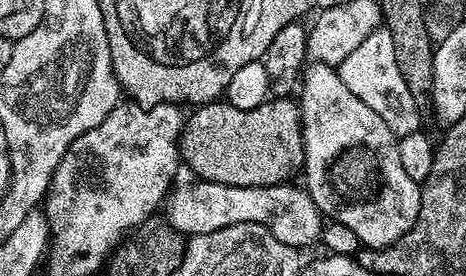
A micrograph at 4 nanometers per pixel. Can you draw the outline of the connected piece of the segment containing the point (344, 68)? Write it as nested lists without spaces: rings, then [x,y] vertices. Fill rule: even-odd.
[[[375,29],[344,61],[336,68],[339,77],[344,81],[344,85],[372,109],[372,113],[380,113],[384,125],[392,129],[395,136],[401,137],[419,130],[420,112],[413,103],[412,94],[408,91],[404,77],[401,76],[400,69],[396,63],[396,50],[393,48],[392,33],[385,29]]]

